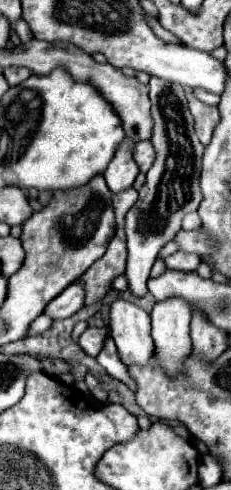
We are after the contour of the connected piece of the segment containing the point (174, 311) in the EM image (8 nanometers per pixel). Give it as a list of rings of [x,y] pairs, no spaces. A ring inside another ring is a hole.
[[[164,300],[152,310],[152,338],[156,344],[156,356],[168,376],[182,372],[184,360],[192,352],[190,340],[190,308],[184,300]]]

